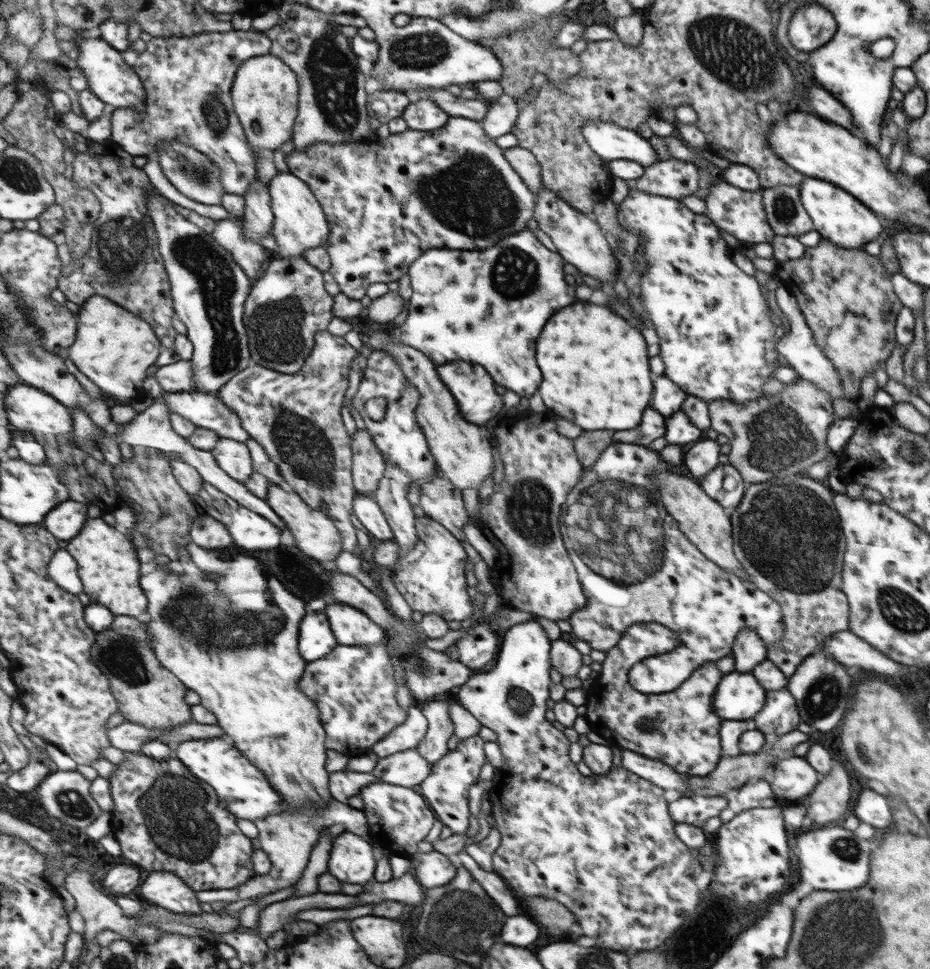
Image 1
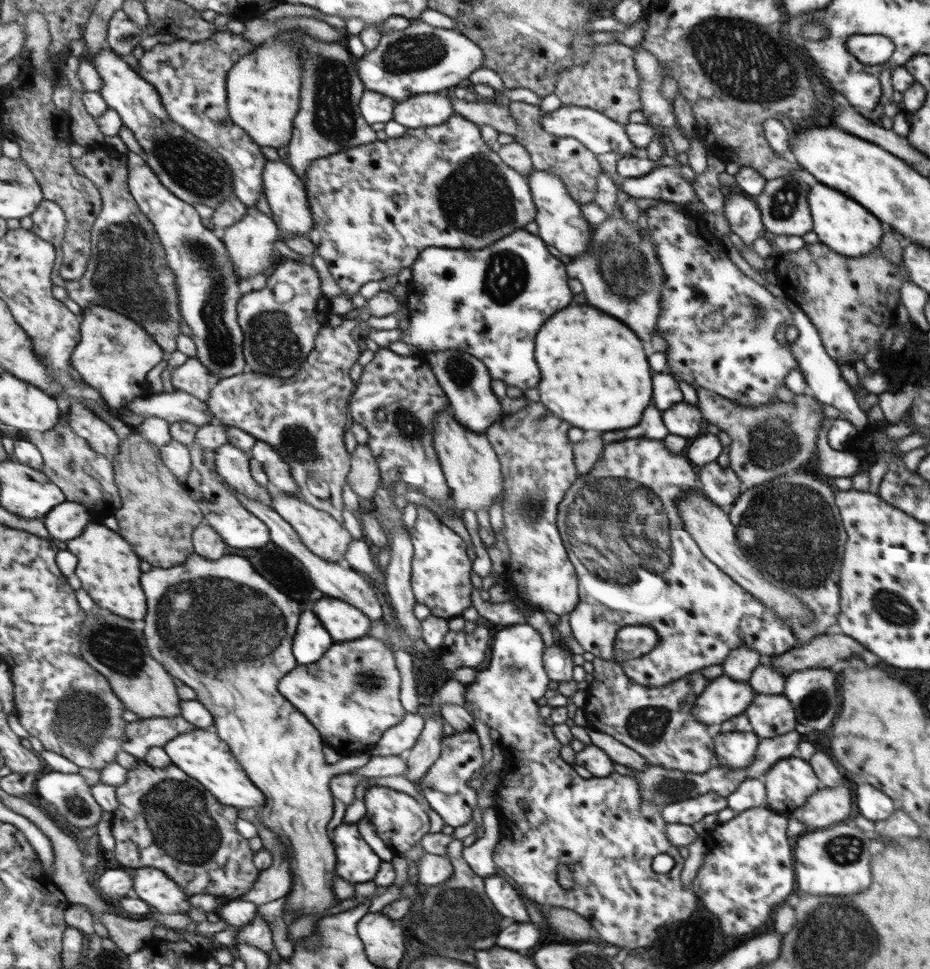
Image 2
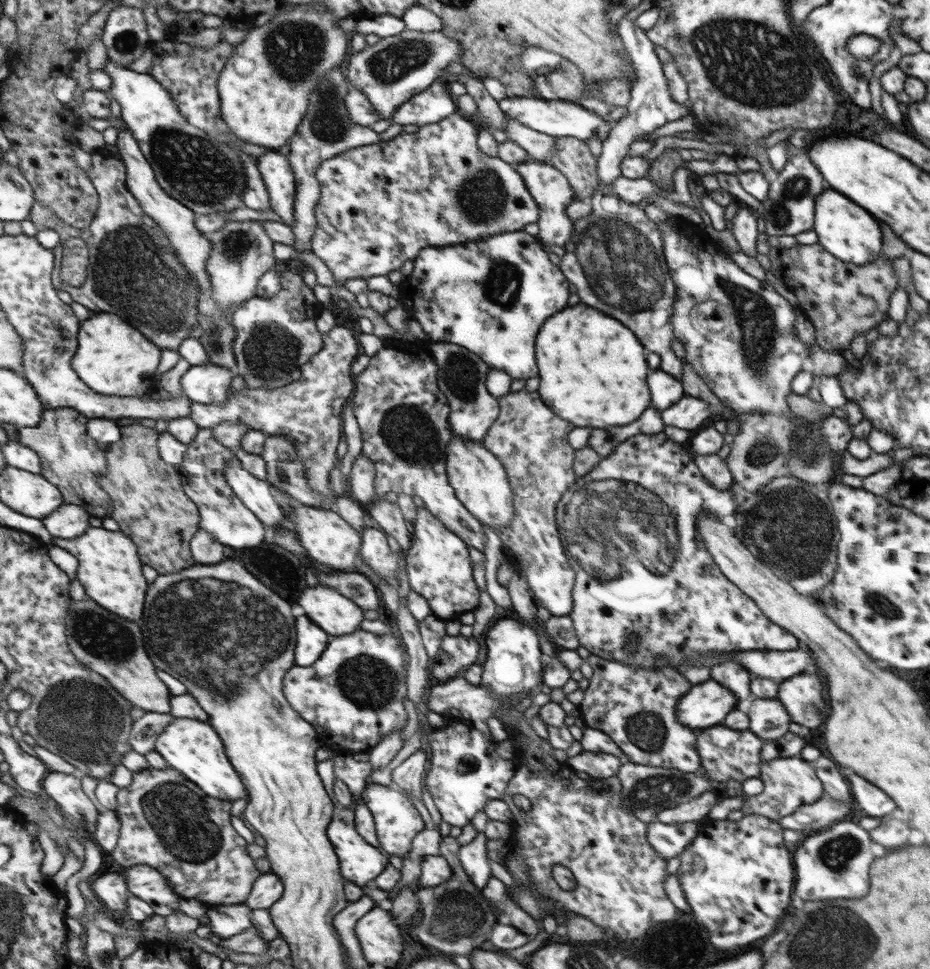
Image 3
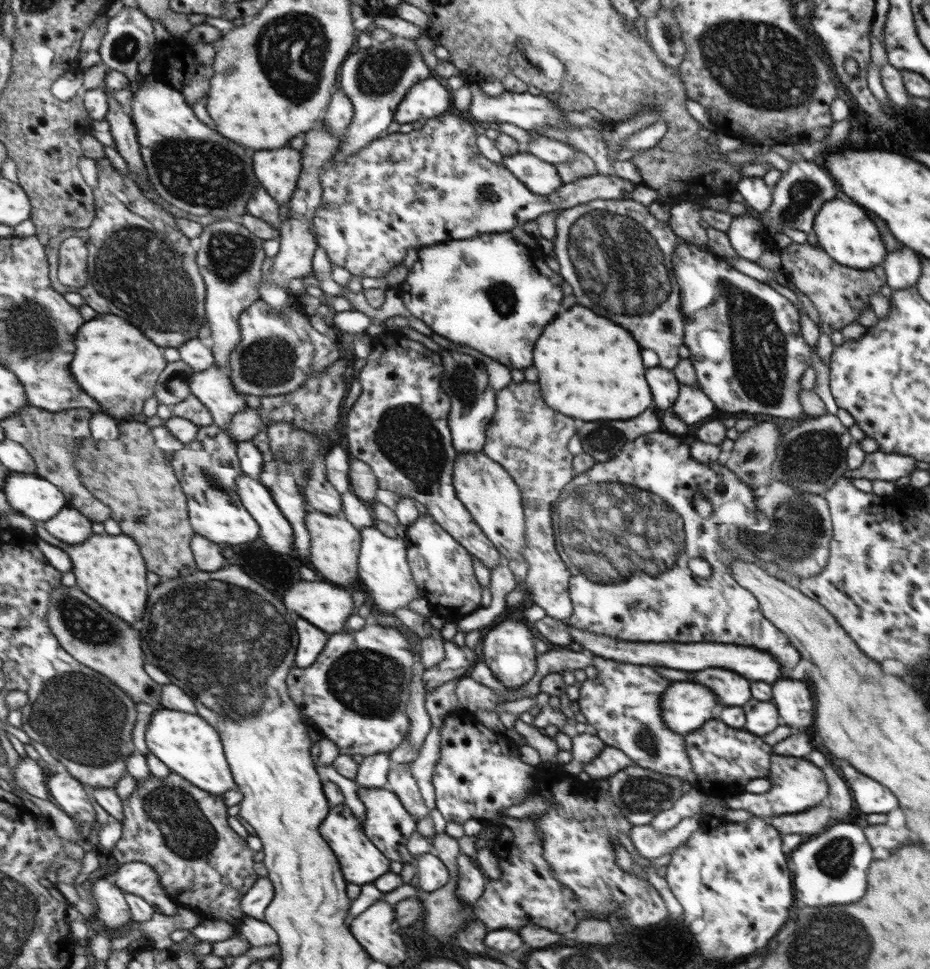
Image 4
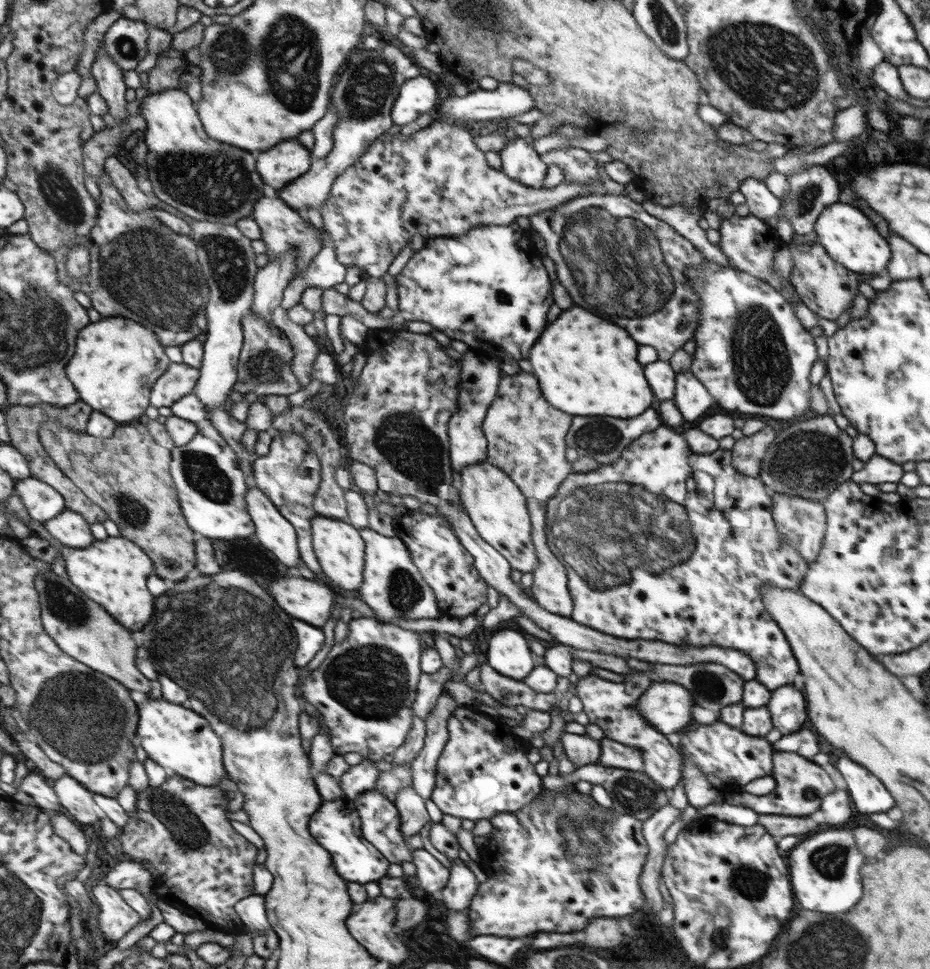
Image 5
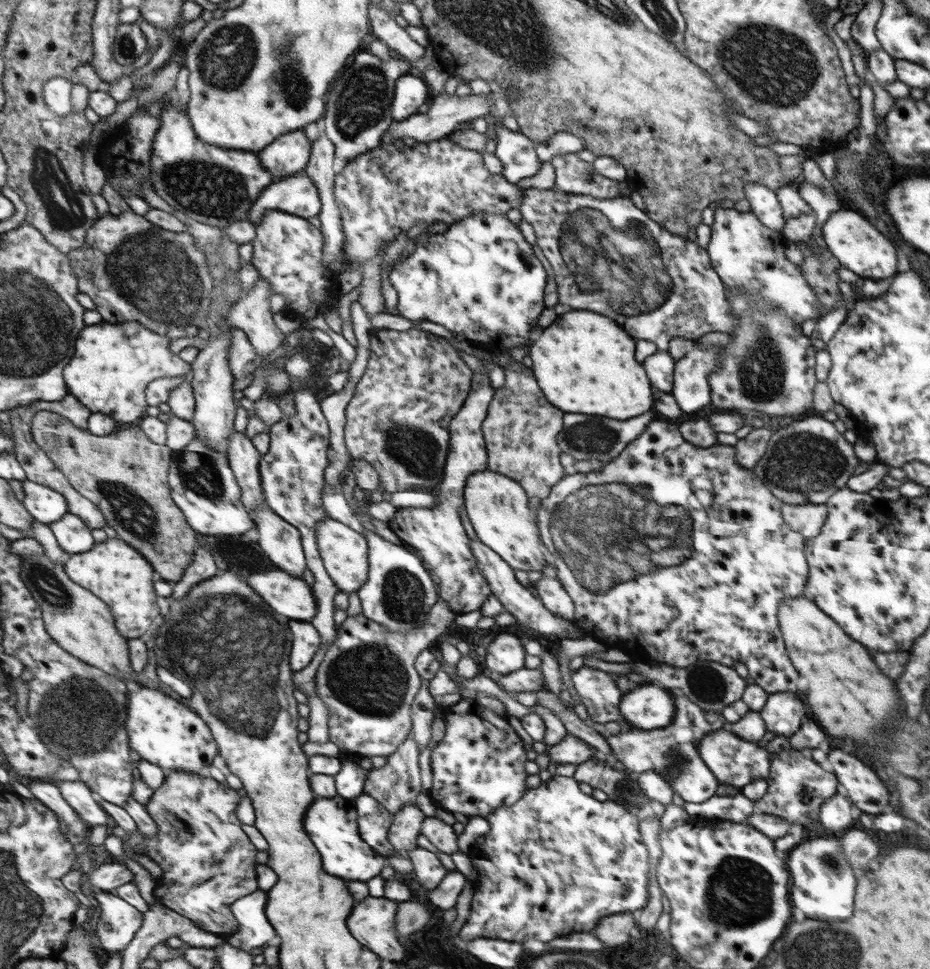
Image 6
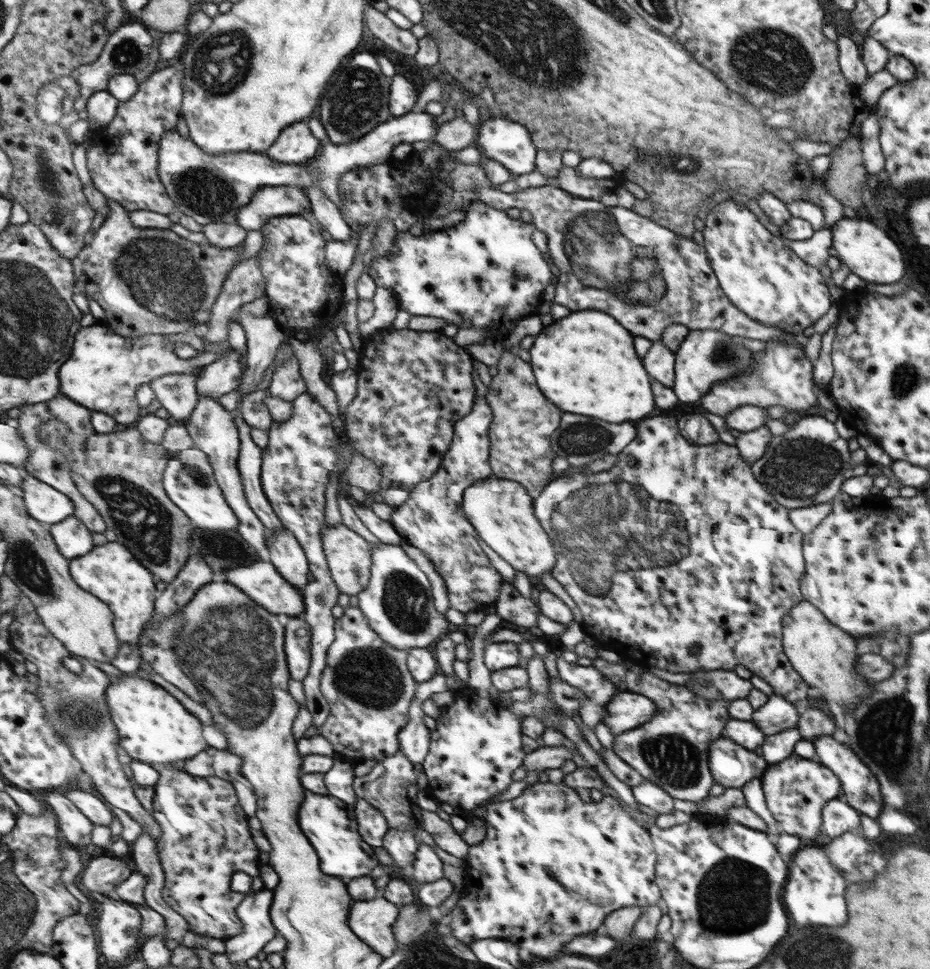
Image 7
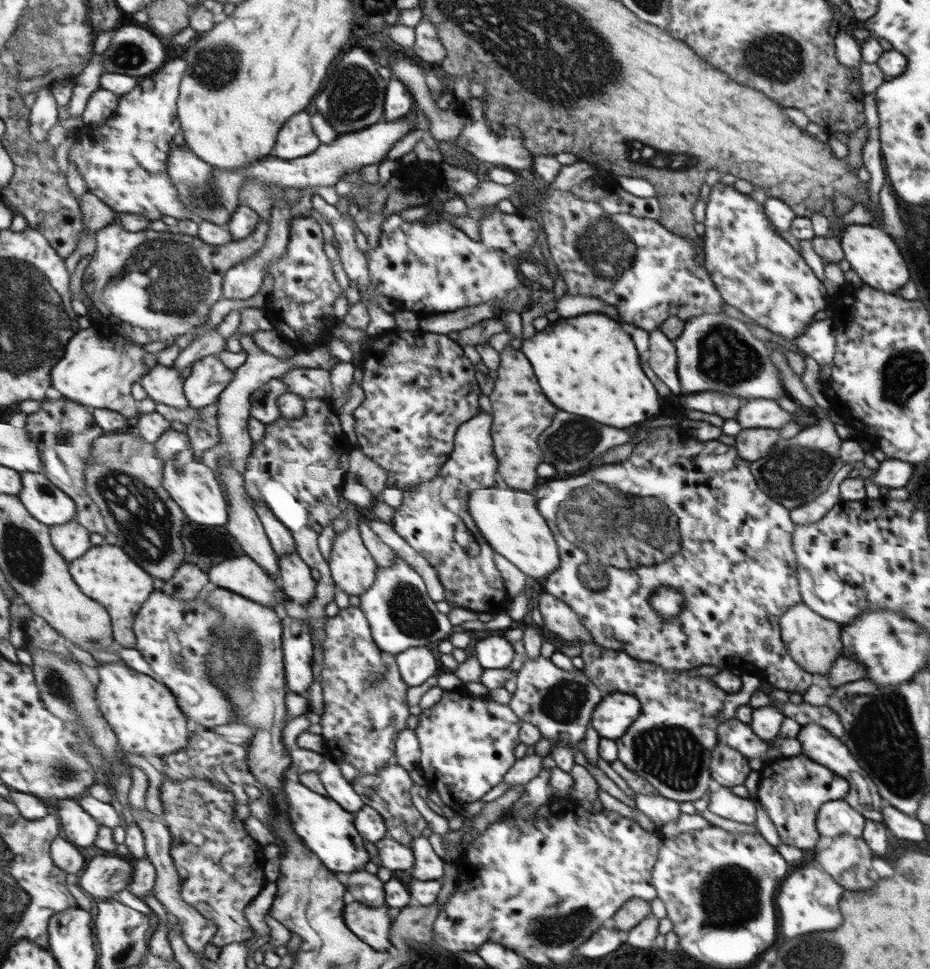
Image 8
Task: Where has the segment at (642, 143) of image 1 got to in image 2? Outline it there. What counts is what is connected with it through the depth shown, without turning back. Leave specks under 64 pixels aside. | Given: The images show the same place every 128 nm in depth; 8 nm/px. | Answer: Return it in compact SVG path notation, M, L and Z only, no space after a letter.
M563 105L551 111L540 114L540 124L543 132L557 137L573 137L583 146L595 154L607 154L607 152L620 152L624 157L642 154L634 148L631 140L627 138L622 124L607 117L604 113L592 108L583 108L579 105Z

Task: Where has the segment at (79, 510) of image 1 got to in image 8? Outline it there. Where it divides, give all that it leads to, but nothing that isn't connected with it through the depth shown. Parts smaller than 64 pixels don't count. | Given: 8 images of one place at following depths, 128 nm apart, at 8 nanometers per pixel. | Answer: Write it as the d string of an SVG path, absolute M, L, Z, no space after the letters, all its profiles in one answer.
M76 518L70 523L50 527L55 548L70 562L81 558L91 548L91 531Z

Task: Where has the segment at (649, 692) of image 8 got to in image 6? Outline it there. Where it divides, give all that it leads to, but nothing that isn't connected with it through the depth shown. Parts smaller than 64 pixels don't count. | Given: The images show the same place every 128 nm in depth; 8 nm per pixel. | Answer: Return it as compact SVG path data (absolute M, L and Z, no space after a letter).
M670 694L674 700L674 718L671 724L653 730L623 731L615 736L605 735L612 757L628 772L642 773L646 770L658 772L666 780L675 794L684 802L702 803L715 794L717 779L709 772L699 755L697 744L703 735L719 731L726 725L720 711L707 711L682 694Z

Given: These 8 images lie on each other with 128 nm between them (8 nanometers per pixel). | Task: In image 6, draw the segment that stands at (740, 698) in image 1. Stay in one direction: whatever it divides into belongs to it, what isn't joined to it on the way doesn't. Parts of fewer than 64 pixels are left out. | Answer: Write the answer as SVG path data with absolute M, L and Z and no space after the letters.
M641 684L622 695L622 717L642 730L663 728L674 718L674 700L666 689L658 684Z

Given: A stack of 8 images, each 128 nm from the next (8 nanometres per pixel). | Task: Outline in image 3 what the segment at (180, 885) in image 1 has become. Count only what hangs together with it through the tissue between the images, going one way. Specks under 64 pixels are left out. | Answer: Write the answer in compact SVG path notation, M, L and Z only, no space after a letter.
M137 864L123 874L133 895L146 900L156 914L169 916L180 910L181 897L173 891L173 884L158 868Z

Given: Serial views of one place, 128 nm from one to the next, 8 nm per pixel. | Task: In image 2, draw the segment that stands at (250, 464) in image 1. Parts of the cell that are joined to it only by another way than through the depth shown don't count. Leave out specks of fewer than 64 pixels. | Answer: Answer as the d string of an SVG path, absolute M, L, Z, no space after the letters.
M230 442L216 449L217 473L231 487L235 487L242 495L259 499L263 504L272 507L274 489L265 488L255 481L251 472L251 458L242 448Z

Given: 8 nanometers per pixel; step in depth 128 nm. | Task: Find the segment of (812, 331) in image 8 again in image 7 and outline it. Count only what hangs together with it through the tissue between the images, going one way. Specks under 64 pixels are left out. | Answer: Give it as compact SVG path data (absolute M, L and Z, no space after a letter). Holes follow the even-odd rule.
M545 184L540 187L531 187L519 192L506 193L497 188L476 188L478 200L491 208L507 210L518 208L527 210L531 214L533 228L545 234L548 256L556 269L557 284L555 284L555 304L569 306L569 310L601 310L609 316L615 316L623 328L627 328L633 336L643 336L647 340L659 341L663 330L670 324L685 326L691 330L716 329L729 336L741 337L751 340L767 342L767 340L781 340L787 344L799 344L804 346L807 338L785 333L773 326L765 325L749 318L741 312L726 296L719 286L716 276L711 270L707 260L704 246L698 245L691 238L679 236L667 228L655 224L650 218L639 216L631 211L617 211L614 207L606 207L596 200L584 199L571 195L565 189L553 184ZM603 284L607 284L607 290L611 288L615 296L627 296L625 300L615 298L609 292L603 292Z

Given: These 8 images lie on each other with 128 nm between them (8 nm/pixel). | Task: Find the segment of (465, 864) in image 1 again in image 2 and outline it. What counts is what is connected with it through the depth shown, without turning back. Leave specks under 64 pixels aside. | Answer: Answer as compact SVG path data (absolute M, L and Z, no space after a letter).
M499 873L482 880L485 896L491 901L497 912L515 922L529 922L525 912L525 900L519 891Z

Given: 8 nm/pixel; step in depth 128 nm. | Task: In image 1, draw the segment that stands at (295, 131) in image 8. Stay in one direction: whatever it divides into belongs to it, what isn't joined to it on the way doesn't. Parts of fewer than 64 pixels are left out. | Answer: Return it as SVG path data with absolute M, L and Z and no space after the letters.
M279 171L270 181L270 191L275 215L272 235L278 242L278 251L273 256L278 258L304 256L306 250L325 247L328 244L332 226L310 184L290 171L286 173Z

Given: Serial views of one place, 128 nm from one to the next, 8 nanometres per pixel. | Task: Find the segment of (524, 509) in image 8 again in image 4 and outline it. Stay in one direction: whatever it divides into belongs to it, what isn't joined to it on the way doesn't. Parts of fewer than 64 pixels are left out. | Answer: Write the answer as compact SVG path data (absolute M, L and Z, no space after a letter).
M482 451L457 456L452 473L451 481L458 499L473 517L474 523L482 528L486 537L498 549L503 561L514 574L516 584L522 584L526 579L526 561L525 557L521 556L524 514L517 485L501 465L485 456Z

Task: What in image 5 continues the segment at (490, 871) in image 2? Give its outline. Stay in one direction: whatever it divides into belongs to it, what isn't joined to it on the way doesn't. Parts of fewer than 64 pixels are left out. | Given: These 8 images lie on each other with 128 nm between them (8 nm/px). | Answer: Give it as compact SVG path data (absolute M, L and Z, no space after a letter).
M453 860L448 868L448 880L440 891L443 896L443 904L451 910L463 910L468 908L471 899L477 892L477 880L471 870L461 860Z

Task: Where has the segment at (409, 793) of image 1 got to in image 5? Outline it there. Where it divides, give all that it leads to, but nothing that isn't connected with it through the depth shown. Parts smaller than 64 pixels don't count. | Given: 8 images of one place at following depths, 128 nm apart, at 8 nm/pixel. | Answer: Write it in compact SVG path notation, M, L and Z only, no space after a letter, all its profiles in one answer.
M377 789L362 792L353 801L358 805L363 837L391 864L409 862L411 850L399 832L399 814L395 805Z

